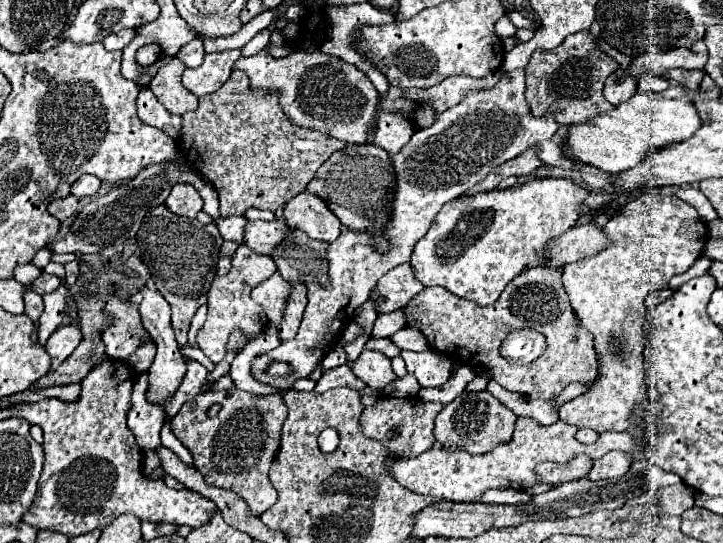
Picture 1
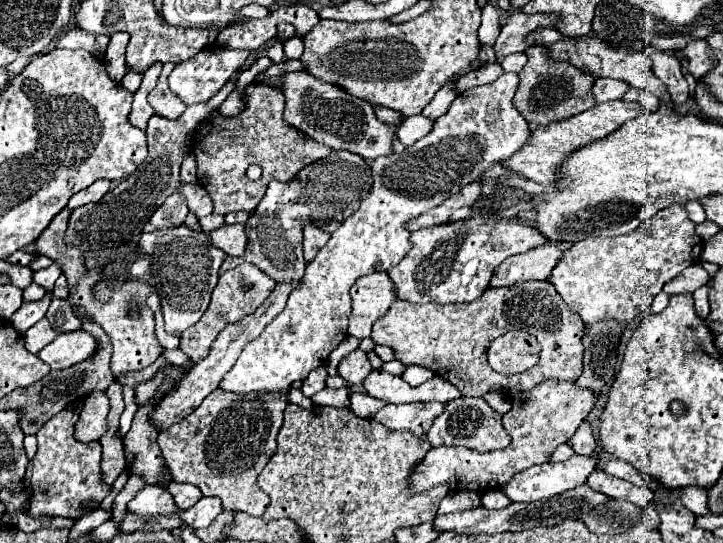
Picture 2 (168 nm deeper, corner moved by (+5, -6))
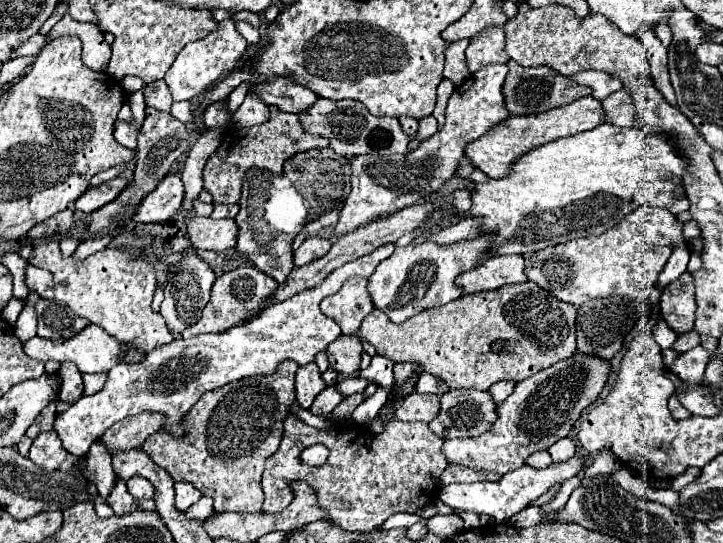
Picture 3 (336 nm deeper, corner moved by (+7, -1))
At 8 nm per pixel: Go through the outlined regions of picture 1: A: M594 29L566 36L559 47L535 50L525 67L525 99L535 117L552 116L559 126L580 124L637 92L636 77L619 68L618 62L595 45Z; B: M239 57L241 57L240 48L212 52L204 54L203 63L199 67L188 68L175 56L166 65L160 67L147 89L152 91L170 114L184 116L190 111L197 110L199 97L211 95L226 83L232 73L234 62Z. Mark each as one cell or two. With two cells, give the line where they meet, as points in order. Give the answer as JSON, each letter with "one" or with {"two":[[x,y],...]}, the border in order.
{"A":{"two":[[619,68],[603,82],[601,90],[601,93],[615,105]]},"B":{"two":[[186,67],[181,73],[180,81],[197,98]]}}

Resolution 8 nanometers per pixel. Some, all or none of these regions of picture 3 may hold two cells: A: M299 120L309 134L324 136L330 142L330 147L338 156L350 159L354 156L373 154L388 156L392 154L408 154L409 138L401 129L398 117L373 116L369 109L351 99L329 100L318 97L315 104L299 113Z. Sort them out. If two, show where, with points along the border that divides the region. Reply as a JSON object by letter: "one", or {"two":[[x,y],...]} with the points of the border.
{"A":"one"}

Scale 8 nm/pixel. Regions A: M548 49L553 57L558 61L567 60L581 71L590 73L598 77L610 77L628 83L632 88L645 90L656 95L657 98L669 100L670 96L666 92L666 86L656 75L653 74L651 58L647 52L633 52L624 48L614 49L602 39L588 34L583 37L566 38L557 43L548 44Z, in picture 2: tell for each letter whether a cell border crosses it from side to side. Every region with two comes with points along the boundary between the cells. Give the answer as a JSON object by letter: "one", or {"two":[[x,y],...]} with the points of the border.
{"A":"one"}

